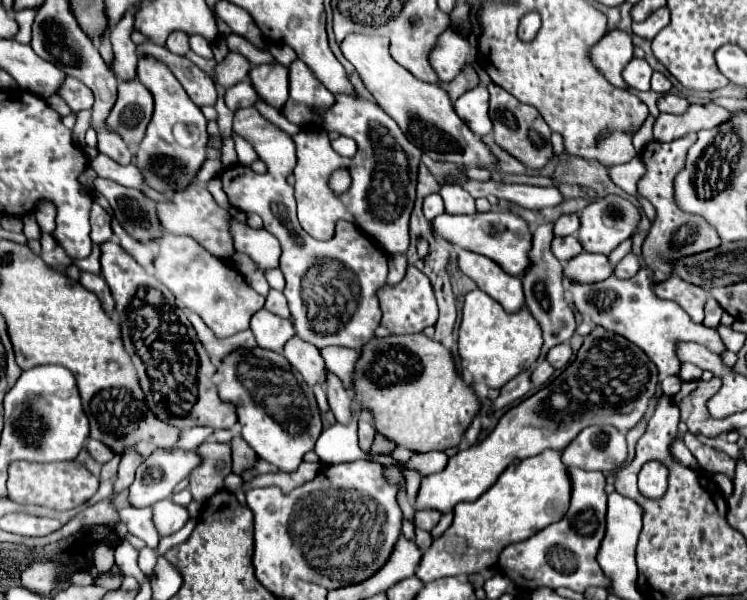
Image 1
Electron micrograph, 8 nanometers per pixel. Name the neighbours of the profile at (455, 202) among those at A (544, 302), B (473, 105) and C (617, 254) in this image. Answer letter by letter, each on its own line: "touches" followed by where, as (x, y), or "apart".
A: apart
B: apart
C: apart

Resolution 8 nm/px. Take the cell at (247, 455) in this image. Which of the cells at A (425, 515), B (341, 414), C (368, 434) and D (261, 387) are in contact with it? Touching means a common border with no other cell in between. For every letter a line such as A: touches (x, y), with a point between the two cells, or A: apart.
A: apart
B: apart
C: apart
D: touches (246, 443)

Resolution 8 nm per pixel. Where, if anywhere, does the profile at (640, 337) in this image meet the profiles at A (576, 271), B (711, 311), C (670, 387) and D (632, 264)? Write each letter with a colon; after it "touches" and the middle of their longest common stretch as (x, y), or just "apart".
A: touches (590, 283)
B: touches (708, 325)
C: touches (668, 376)
D: touches (625, 278)

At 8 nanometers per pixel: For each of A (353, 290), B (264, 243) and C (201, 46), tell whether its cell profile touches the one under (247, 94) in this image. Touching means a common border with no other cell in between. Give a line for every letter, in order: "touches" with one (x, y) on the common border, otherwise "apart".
A: touches (244, 108)
B: apart
C: apart

